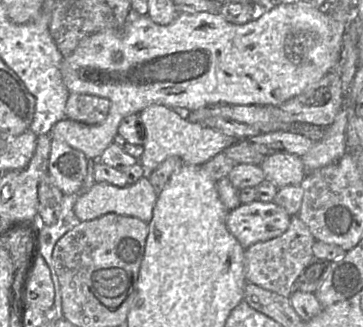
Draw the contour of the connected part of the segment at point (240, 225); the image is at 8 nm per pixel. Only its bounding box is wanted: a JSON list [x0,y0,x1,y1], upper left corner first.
[226,201,291,250]

